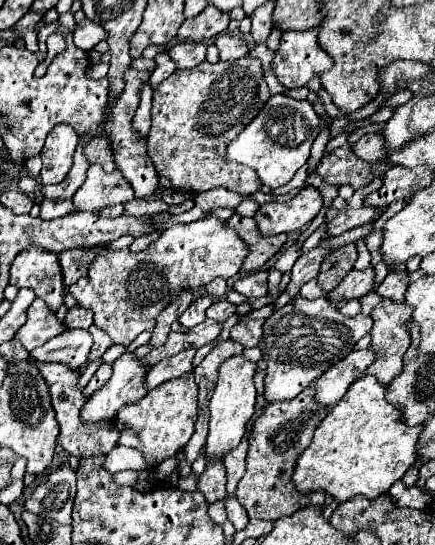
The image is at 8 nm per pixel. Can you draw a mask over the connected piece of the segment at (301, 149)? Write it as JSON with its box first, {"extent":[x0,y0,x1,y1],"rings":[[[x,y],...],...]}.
{"extent":[226,95,320,189],"rings":[[[272,95],[262,107],[258,117],[246,125],[226,149],[226,159],[256,169],[260,181],[270,189],[286,185],[294,173],[306,165],[310,147],[320,133],[320,119],[314,113],[310,101],[296,101],[288,95]]]}

